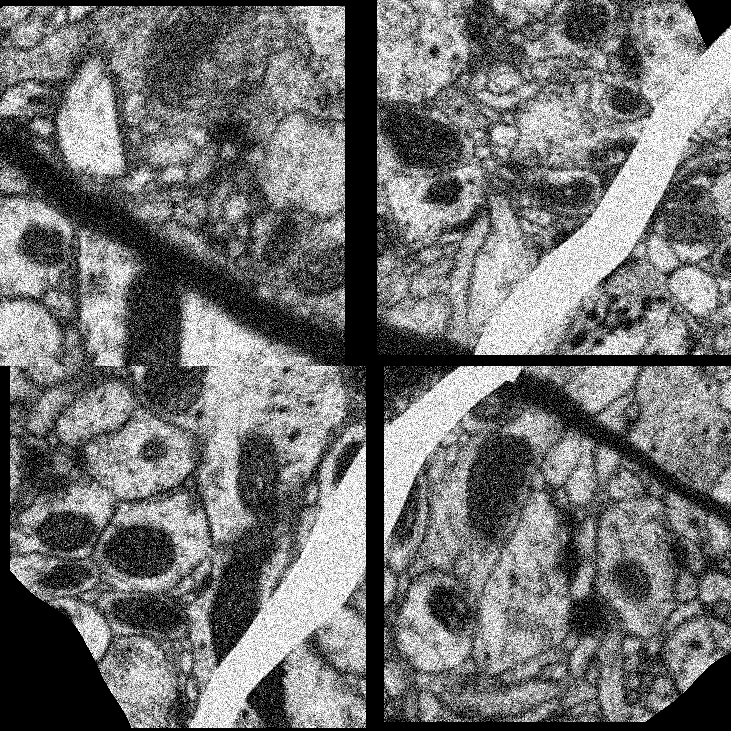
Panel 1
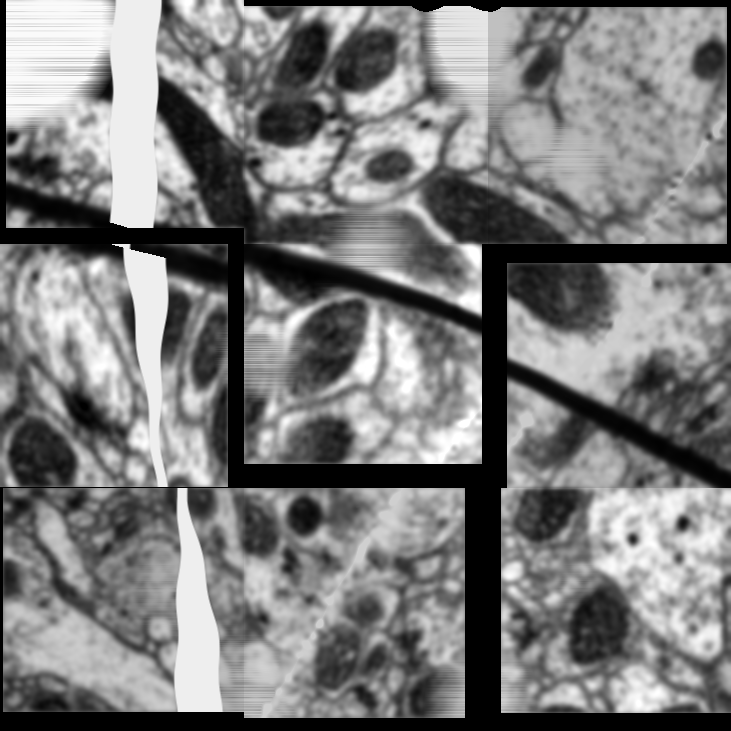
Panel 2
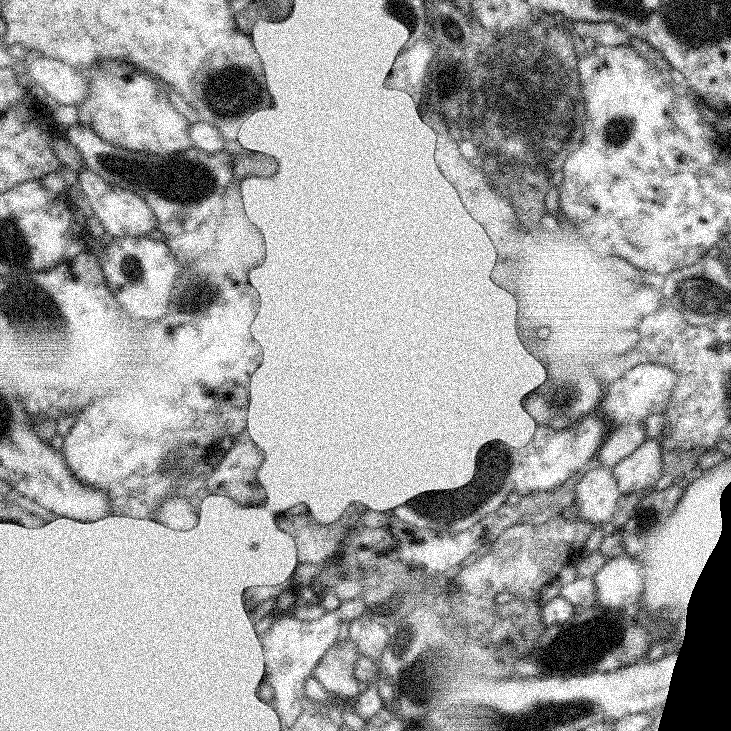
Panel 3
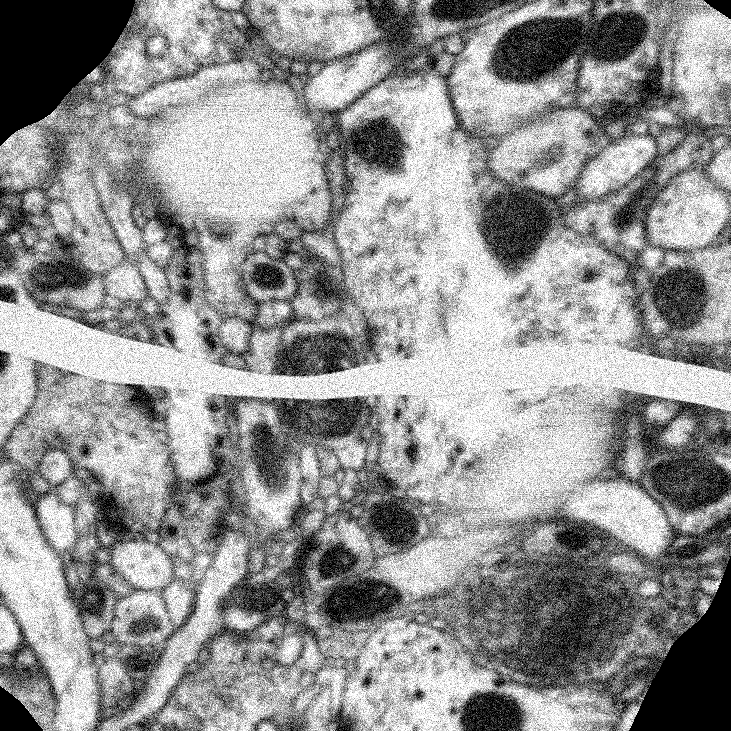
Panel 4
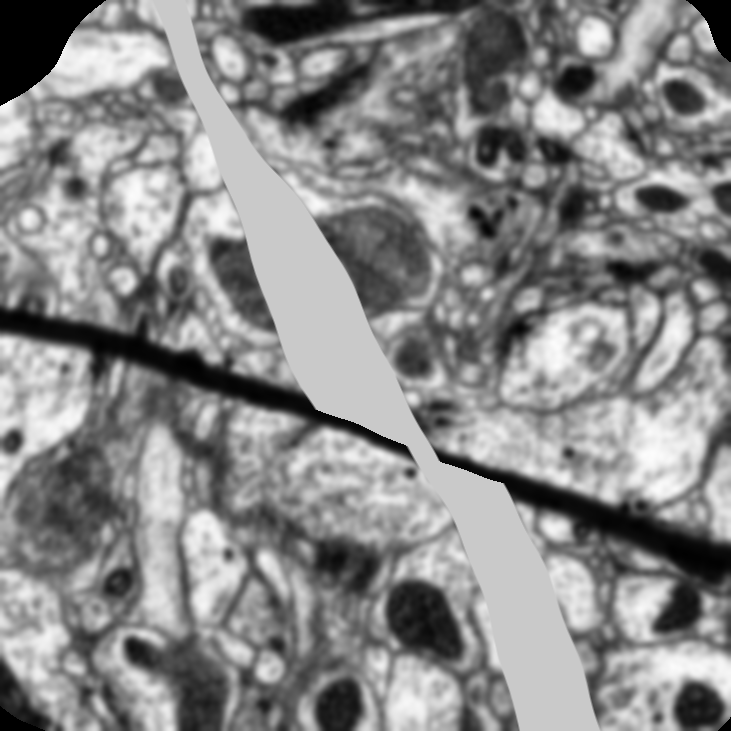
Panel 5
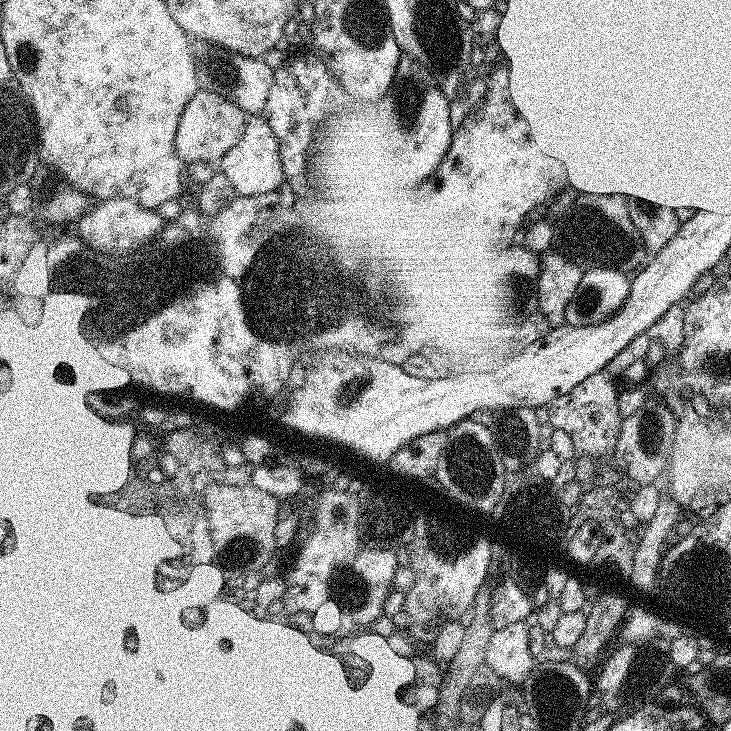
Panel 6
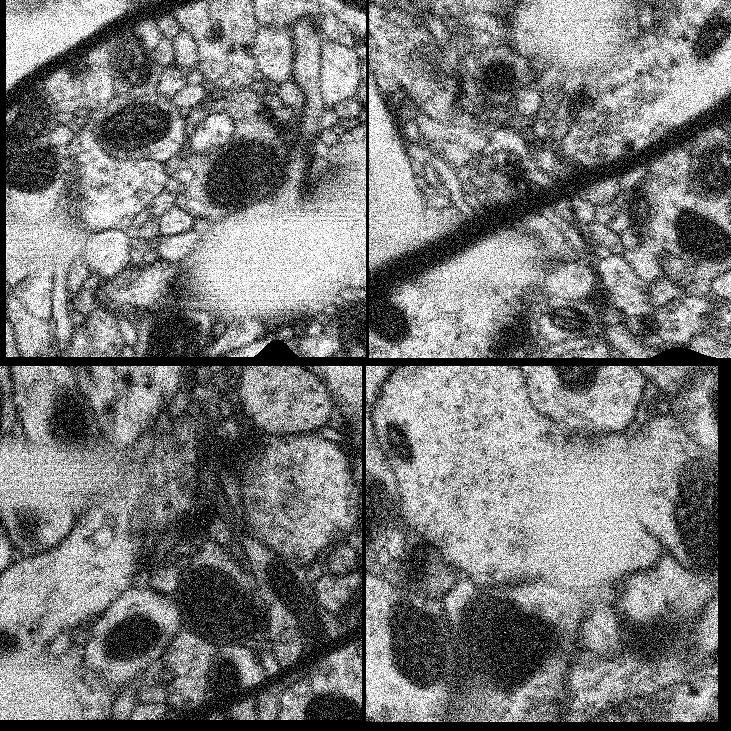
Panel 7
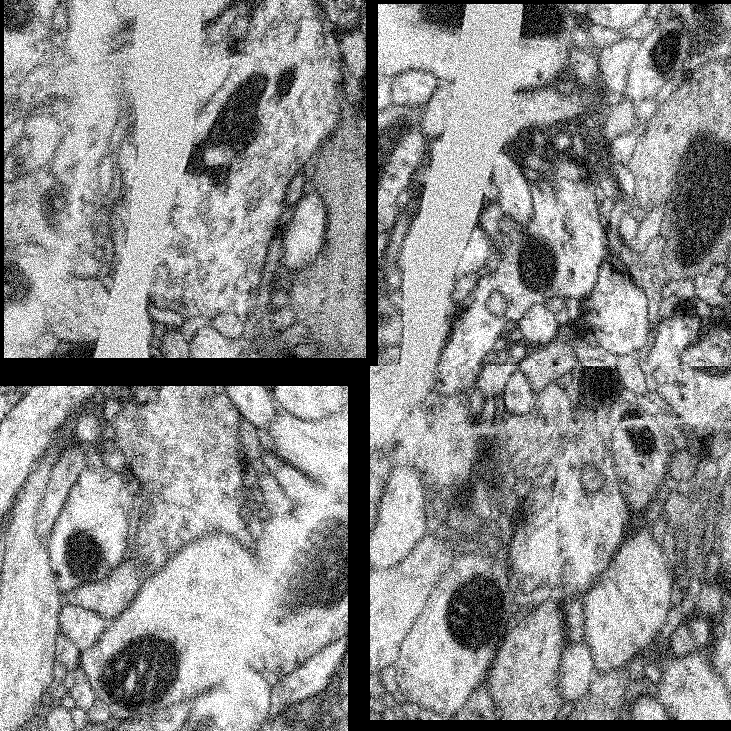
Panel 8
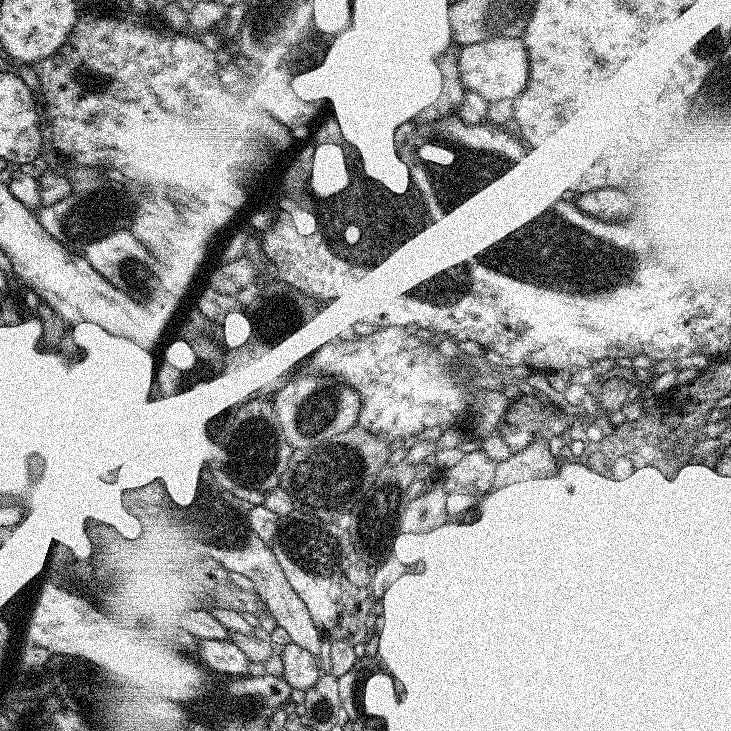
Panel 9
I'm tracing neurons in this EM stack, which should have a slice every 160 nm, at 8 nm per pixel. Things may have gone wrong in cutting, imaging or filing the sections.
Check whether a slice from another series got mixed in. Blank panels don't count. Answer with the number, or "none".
8

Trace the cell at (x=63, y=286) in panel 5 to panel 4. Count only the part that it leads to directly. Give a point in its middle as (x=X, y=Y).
(x=222, y=705)

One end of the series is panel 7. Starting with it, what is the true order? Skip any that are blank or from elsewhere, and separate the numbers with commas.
7, 6, 9, 2, 1, 4, 3, 5

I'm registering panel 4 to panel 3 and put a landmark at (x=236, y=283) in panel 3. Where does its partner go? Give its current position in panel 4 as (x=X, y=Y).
(x=493, y=241)

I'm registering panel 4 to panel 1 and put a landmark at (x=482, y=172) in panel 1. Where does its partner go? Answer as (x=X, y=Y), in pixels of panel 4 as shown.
(x=305, y=603)

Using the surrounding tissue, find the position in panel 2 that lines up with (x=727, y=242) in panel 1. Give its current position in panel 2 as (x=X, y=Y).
(x=305, y=682)

